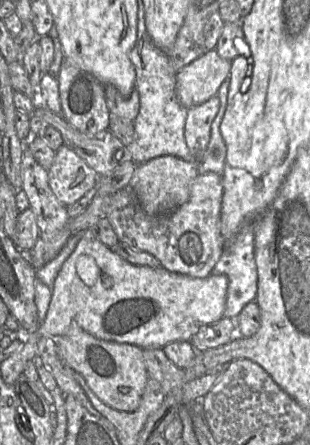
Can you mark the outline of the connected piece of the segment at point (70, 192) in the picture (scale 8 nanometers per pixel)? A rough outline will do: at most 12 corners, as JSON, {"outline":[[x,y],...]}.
{"outline":[[65,144],[48,169],[49,186],[69,206],[98,174]]}

